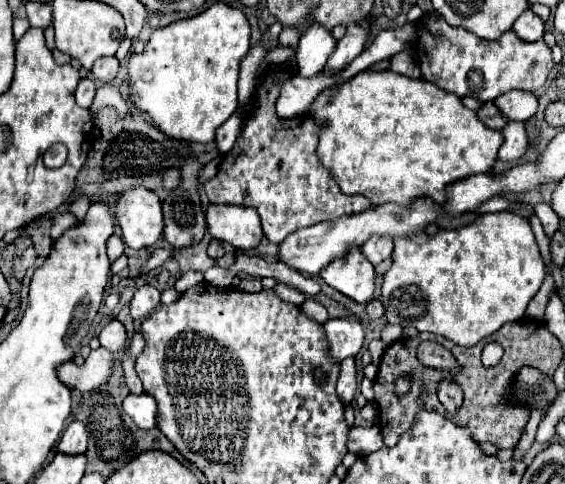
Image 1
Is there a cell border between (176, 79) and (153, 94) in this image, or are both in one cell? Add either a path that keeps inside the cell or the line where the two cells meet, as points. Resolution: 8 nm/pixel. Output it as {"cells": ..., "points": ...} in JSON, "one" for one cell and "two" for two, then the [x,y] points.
{"cells":"one","points":[[164,83]]}

